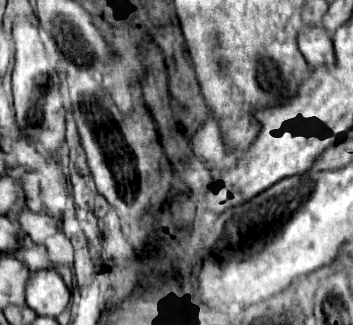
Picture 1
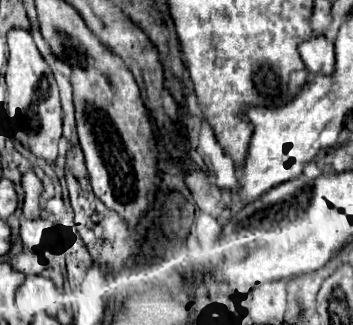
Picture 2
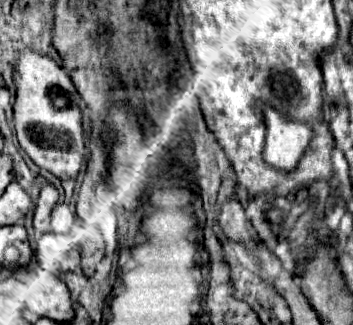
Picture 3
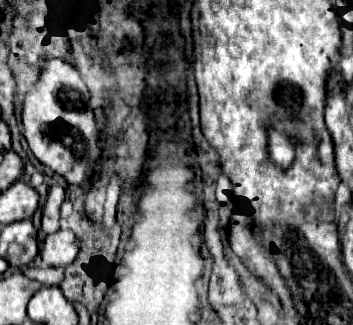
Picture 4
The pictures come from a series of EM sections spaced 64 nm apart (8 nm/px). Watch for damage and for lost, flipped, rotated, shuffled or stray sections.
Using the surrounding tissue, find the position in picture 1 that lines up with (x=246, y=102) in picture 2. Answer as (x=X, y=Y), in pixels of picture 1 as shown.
(x=253, y=103)

